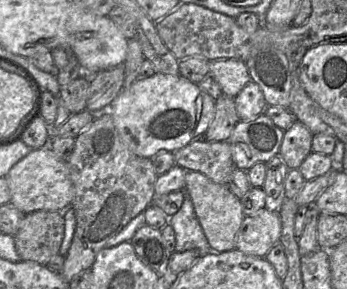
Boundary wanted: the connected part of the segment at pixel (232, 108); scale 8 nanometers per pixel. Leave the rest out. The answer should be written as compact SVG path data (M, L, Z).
M222 94L215 100L215 114L204 138L208 141L226 141L240 120L234 97Z

